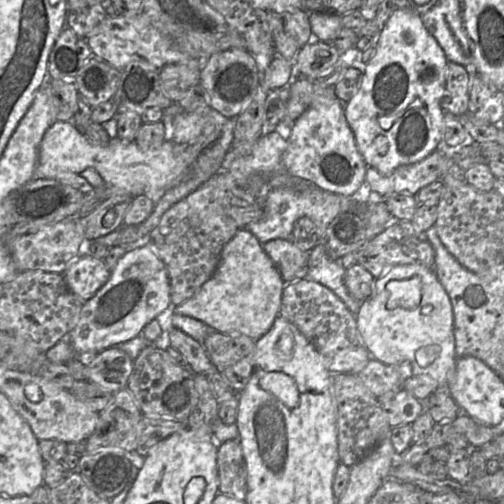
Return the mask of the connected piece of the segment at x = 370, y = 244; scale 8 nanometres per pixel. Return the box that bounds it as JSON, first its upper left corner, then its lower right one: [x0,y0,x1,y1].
[357,221,435,279]

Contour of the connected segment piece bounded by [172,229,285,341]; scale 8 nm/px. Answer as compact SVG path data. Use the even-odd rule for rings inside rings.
M240 229L224 246L218 265L196 294L173 312L195 318L222 334L242 334L254 341L272 327L279 315L285 283L262 244L246 229Z

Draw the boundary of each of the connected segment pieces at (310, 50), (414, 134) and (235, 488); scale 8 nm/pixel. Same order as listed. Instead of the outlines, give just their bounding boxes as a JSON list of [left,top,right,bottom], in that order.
[[298,40,341,80],[344,8,448,175],[218,439,246,500]]

